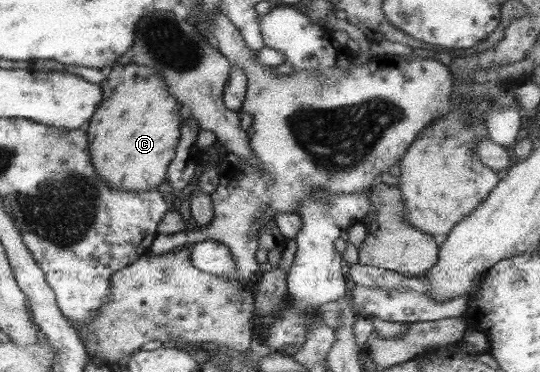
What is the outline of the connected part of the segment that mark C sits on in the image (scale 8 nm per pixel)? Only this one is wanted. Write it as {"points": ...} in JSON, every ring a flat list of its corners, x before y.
{"points":[[130,62,126,65,113,65,109,69,105,79,98,84,103,100,84,127,91,164,97,176,105,180,109,188,115,188,119,192,145,192,165,182,167,167,171,164,171,159,175,155,175,145,179,141,184,111,168,94,163,78,154,72,153,68,137,66]]}

